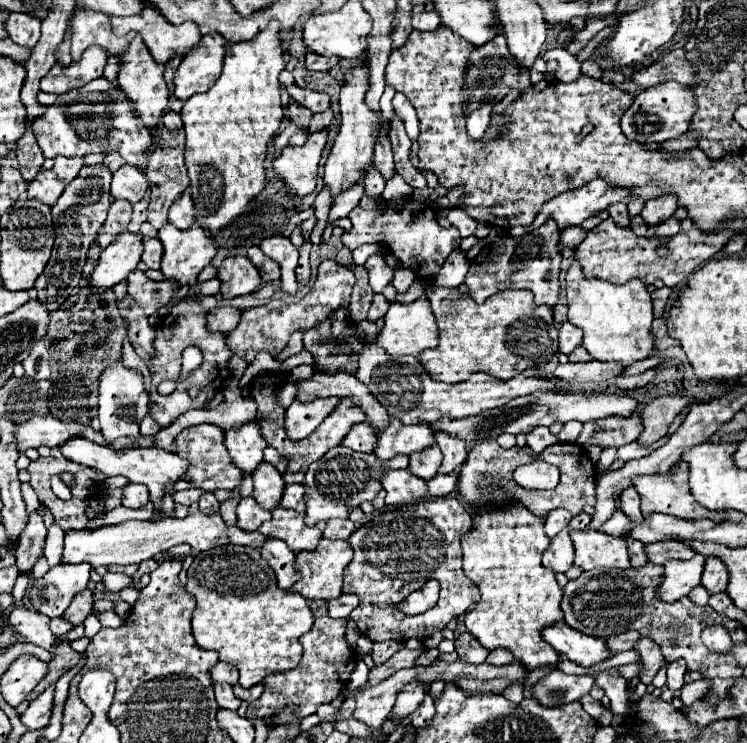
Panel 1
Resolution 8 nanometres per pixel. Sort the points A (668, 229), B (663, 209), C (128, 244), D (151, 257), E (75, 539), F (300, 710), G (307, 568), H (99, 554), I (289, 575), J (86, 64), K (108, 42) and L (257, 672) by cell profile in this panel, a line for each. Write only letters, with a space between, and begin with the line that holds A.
A
B
C
D
E H
F
G
I
J
K
L

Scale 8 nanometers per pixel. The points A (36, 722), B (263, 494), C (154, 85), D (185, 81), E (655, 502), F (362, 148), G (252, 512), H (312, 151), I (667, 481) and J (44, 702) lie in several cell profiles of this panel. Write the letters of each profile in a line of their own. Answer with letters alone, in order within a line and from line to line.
A J
B
C
D
E I
F
G
H

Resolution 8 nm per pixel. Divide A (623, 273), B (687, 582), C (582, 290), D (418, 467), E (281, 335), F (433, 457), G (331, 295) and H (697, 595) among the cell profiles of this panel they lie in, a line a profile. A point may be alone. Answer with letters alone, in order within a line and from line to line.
A
B
C
D F
E G
H

